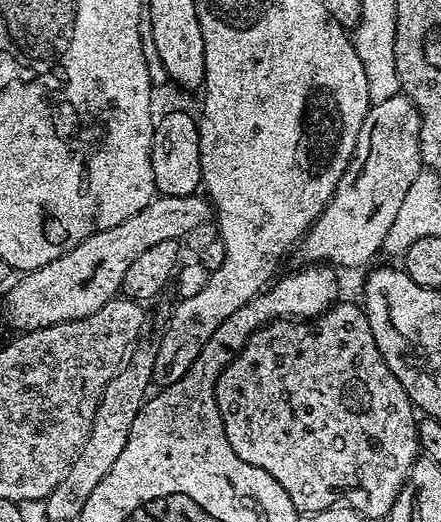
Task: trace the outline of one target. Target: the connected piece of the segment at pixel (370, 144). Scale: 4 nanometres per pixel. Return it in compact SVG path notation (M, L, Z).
M404 94L388 98L388 102L371 103L364 126L360 126L356 150L348 170L344 172L344 178L340 178L328 206L317 222L310 225L300 245L300 252L307 256L307 261L329 262L339 269L362 268L374 255L382 252L382 243L384 238L388 238L388 229L400 211L404 194L408 194L408 186L412 186L416 174L424 168L420 154L421 125L418 108Z

